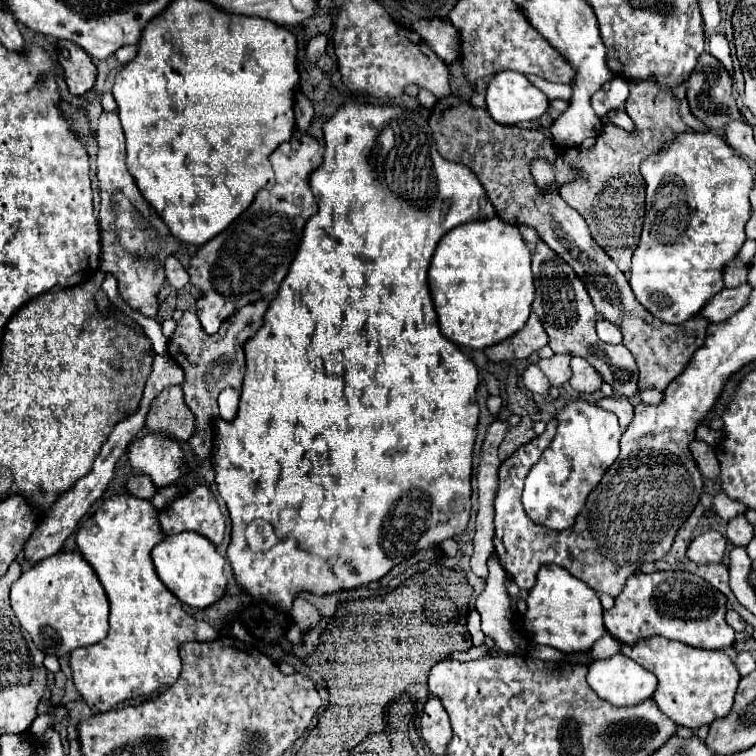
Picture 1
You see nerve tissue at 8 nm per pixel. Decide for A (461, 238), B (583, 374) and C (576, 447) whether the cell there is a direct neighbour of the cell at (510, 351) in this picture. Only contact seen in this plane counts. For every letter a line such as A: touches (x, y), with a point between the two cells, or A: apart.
A: touches (508, 337)
B: apart
C: apart

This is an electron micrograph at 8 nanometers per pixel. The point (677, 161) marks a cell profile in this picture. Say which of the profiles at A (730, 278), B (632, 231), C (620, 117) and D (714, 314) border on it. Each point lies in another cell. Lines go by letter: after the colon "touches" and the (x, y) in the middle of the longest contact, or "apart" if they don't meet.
A: touches (729, 262)
B: touches (644, 185)
C: apart
D: touches (710, 299)

